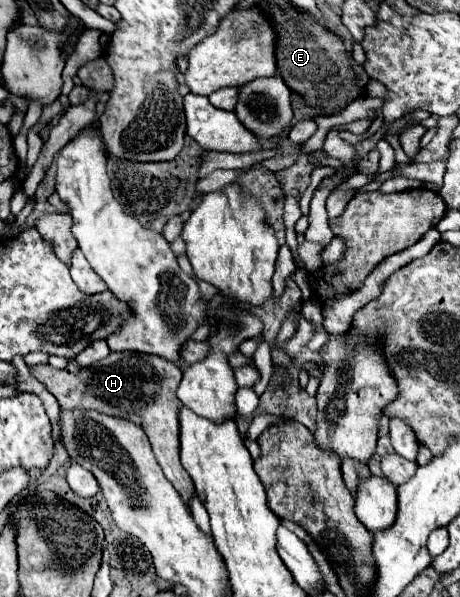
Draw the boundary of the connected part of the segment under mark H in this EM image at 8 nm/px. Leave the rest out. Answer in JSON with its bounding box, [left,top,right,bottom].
[31,352,193,502]

